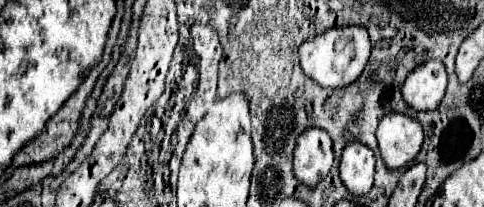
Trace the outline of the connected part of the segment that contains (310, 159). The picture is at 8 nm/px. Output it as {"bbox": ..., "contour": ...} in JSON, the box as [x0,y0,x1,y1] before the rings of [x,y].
{"bbox":[294,128,334,188],"contour":[[[310,128],[300,134],[294,148],[294,176],[300,184],[316,188],[334,164],[332,140],[320,128]]]}

